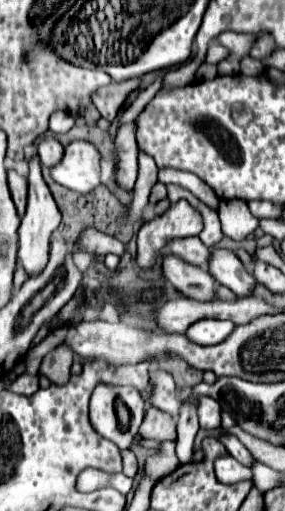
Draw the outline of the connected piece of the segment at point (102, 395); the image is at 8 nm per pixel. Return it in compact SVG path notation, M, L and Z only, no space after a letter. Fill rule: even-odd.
M98 385L90 399L90 421L96 431L118 445L120 451L128 451L136 445L138 427L142 425L142 417L146 415L146 405L134 387L106 387ZM116 405L126 405L130 413L128 427L120 427Z

